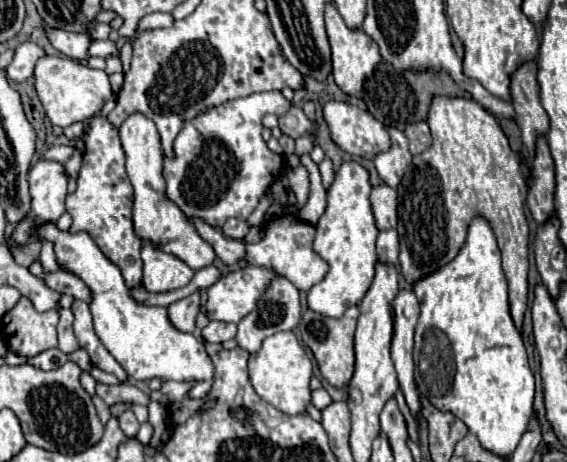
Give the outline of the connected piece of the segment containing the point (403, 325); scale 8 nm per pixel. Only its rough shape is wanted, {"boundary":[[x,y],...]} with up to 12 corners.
{"boundary":[[413,290],[391,300],[395,362],[399,388],[419,414],[413,380],[413,328],[419,302]]}

